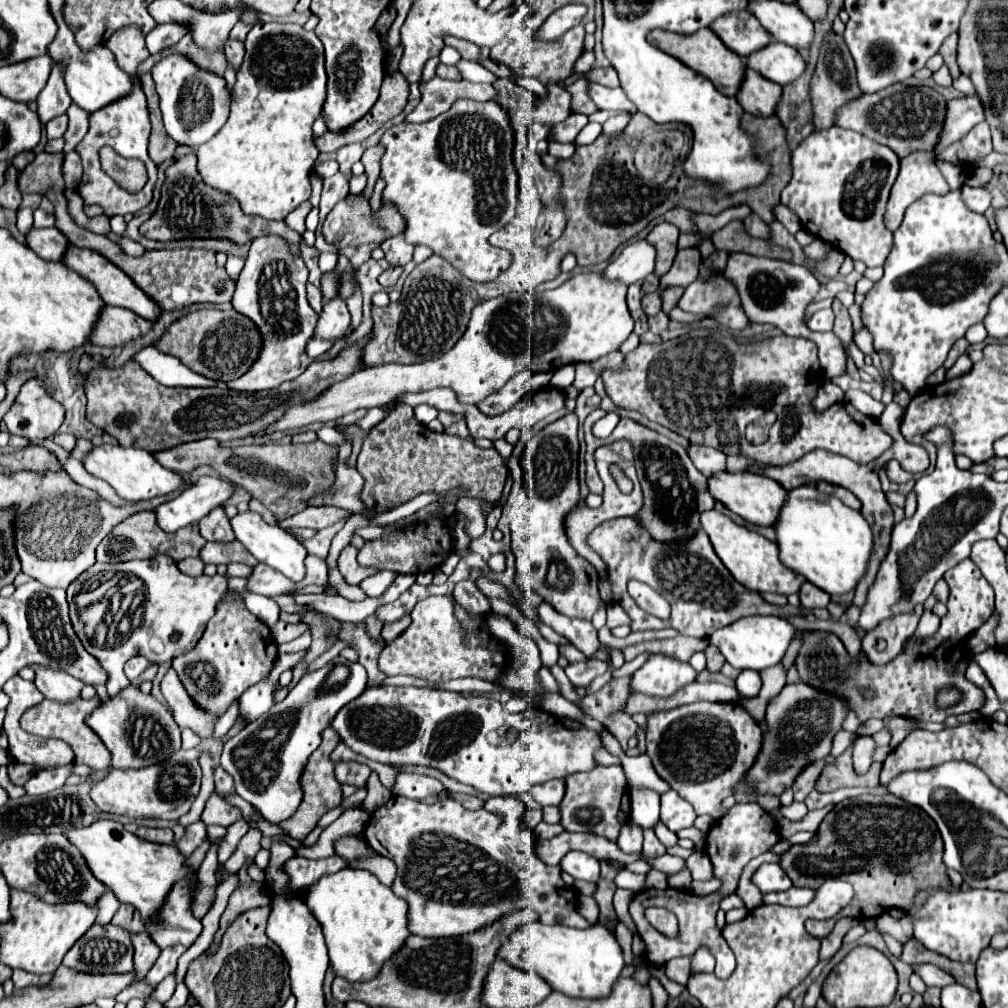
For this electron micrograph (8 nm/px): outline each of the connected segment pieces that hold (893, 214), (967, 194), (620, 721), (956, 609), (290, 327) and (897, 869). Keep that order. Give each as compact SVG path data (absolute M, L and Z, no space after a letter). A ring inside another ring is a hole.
M915 151L901 159L899 177L891 189L885 213L889 231L895 231L901 225L905 209L925 193L947 195L949 185L935 163L935 155L931 151Z
M963 185L961 187L961 195L967 203L967 207L971 211L979 211L979 213L985 213L987 207L991 207L991 193L983 187L969 187L969 185Z
M629 675L613 678L598 692L583 697L581 705L578 705L583 712L611 729L624 750L628 749L629 739L639 728L631 715L623 713L629 695L630 679Z
M963 559L961 563L951 567L945 573L945 581L947 581L947 585L951 585L951 595L947 601L949 611L941 619L941 627L933 637L927 637L921 643L917 643L915 647L911 647L909 651L903 651L899 655L899 659L895 659L893 663L887 663L885 667L877 667L869 661L863 661L861 655L859 655L859 661L855 663L849 657L849 653L845 651L841 639L833 633L807 633L805 643L795 661L801 681L805 681L813 687L819 687L821 691L829 691L833 695L845 697L849 701L849 709L857 711L861 721L867 721L869 717L883 719L887 713L895 713L895 715L907 717L907 719L941 723L949 715L977 711L977 707L981 707L983 695L981 695L981 691L977 691L973 687L973 683L965 683L963 673L967 667L967 659L961 659L959 663L955 663L955 667L959 669L959 675L949 675L947 669L953 665L953 663L949 663L949 653L955 647L959 647L967 639L969 633L975 633L975 629L979 629L991 617L995 595L993 595L993 587L989 587L989 583L985 583L985 579L977 571L977 567L973 567L971 559ZM959 585L967 585L967 595L963 589L959 589ZM859 687L873 689L877 693L877 697L873 701L863 699L859 693ZM947 687L961 691L961 699L959 699L959 703L955 703L947 709L941 709L941 707L937 707L937 693Z
M263 235L251 243L247 263L239 275L237 291L233 297L235 311L247 315L261 327L265 335L265 347L253 363L253 367L235 381L229 381L229 389L233 391L263 391L273 389L285 381L301 375L313 359L305 355L305 343L313 337L313 329L317 323L317 313L311 309L305 297L307 283L307 267L301 257L293 255L289 243L277 235Z
M885 793L857 795L837 803L821 821L817 835L805 845L793 845L781 855L781 869L795 887L817 889L827 877L849 881L855 889L853 903L829 921L807 919L805 927L813 937L827 937L841 917L873 919L891 907L909 911L913 893L919 887L947 887L949 877L943 863L943 841L935 821L919 807Z

